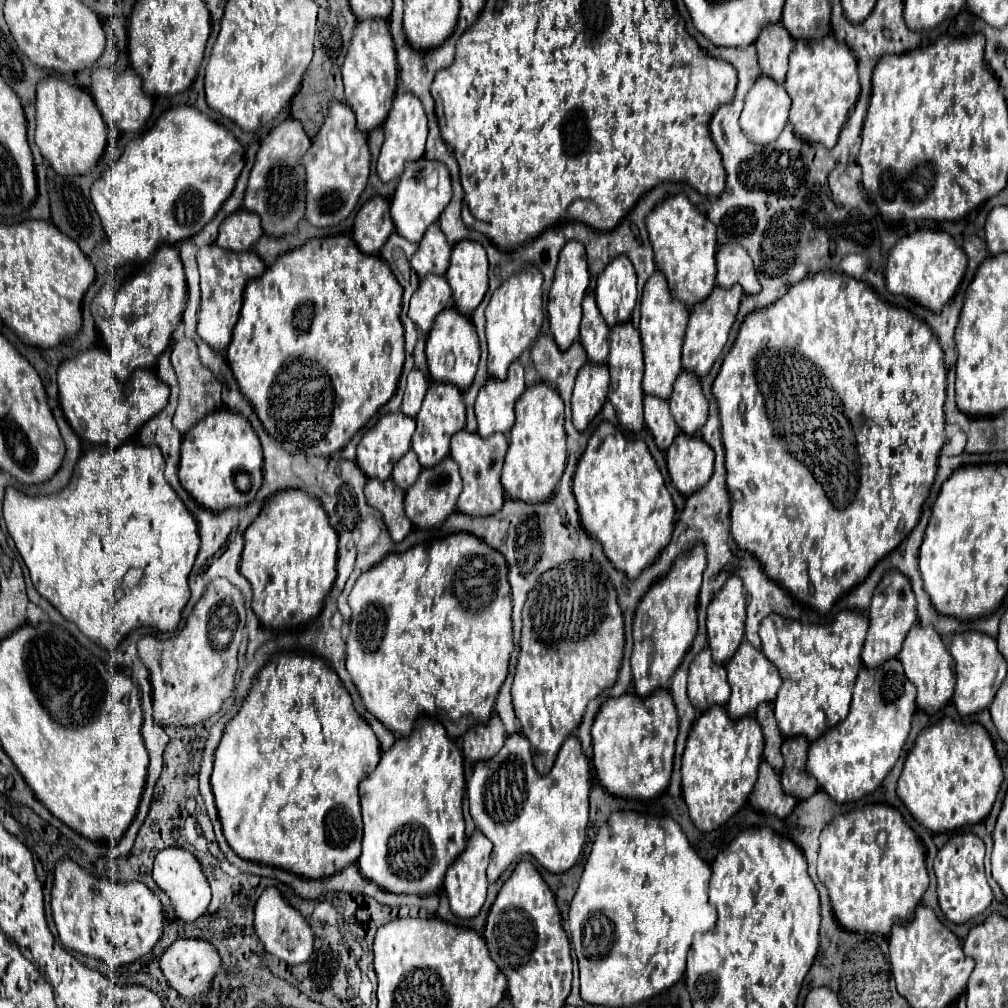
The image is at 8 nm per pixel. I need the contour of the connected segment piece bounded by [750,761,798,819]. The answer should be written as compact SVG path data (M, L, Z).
M760 763L760 771L758 771L758 781L756 787L750 795L750 805L758 811L776 815L780 819L788 817L792 813L792 809L796 807L796 799L788 797L782 787L780 787L780 775L766 763Z

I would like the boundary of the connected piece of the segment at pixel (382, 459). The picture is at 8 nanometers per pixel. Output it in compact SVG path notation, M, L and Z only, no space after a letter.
M388 413L384 417L378 419L378 423L362 437L360 445L358 445L358 457L356 463L358 467L366 473L366 477L374 477L374 479L390 479L394 463L398 463L408 451L410 451L410 441L412 441L412 433L414 433L414 419L412 417L404 417L402 413Z

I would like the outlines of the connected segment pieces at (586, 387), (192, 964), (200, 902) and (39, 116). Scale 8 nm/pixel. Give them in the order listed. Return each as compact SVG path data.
M586 363L576 377L574 395L572 395L572 411L574 411L574 427L584 431L590 421L600 413L606 403L610 385L610 375L606 365Z
M178 939L174 941L166 953L160 957L160 965L162 971L168 979L168 983L186 999L186 1001L194 1001L202 995L206 995L210 991L210 983L214 979L214 975L218 973L218 969L222 967L222 959L218 955L218 951L202 939Z
M182 847L162 849L154 861L154 881L170 897L170 905L174 907L176 919L180 919L184 923L192 923L204 915L204 911L210 903L210 885L202 871L202 865L198 863L194 853L190 853L188 849L182 849Z
M46 77L36 91L36 145L42 157L62 177L86 175L108 143L108 127L88 91L58 77Z

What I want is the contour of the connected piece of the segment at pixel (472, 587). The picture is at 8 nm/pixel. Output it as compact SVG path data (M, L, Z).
M452 533L430 543L414 545L404 553L390 553L378 565L370 567L358 577L348 601L352 607L352 621L350 621L350 635L348 635L348 647L346 647L346 669L352 677L352 683L360 691L364 707L368 707L368 711L376 715L376 719L380 719L384 727L404 737L412 733L412 727L420 715L428 715L444 723L450 739L458 739L464 735L464 731L468 731L468 727L472 727L472 723L486 723L490 719L496 695L508 675L510 653L514 649L512 619L510 619L512 599L510 599L510 585L508 585L508 565L496 549L492 549L482 539L470 533Z

